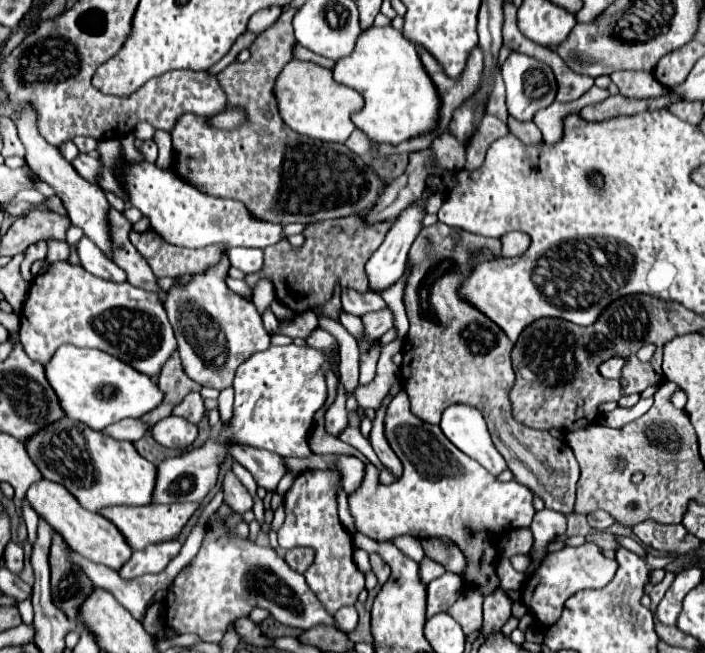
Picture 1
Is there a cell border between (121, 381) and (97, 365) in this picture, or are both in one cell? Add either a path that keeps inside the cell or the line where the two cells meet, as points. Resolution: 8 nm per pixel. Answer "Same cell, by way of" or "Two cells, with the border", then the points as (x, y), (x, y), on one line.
Same cell, by way of (110, 369)

